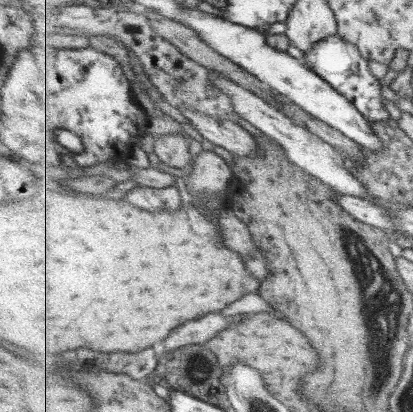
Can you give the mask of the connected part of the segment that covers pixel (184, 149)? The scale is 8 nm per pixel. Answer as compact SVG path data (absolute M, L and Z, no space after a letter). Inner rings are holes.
M185 132L156 137L154 153L167 166L176 169L183 169L187 164L194 162L189 152L189 144L185 140Z

